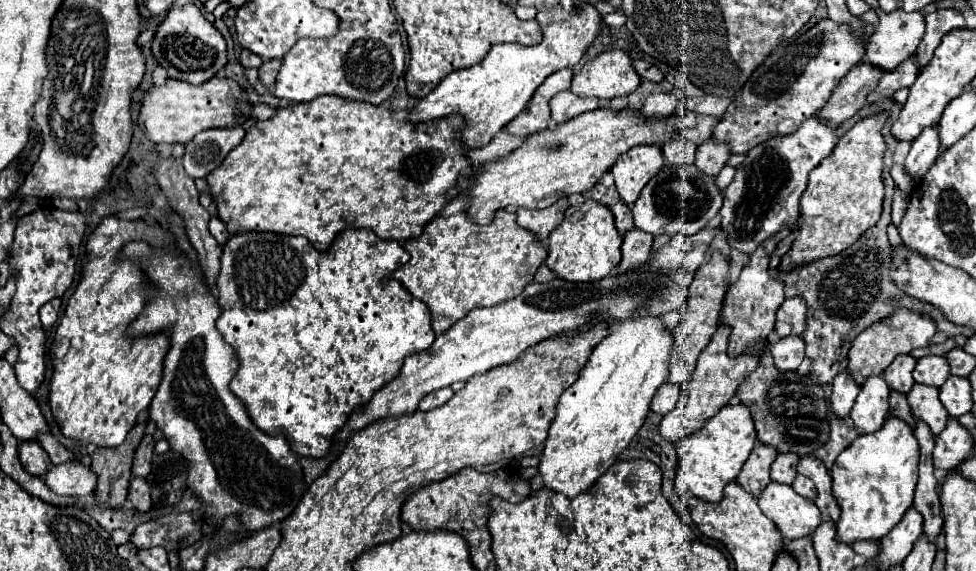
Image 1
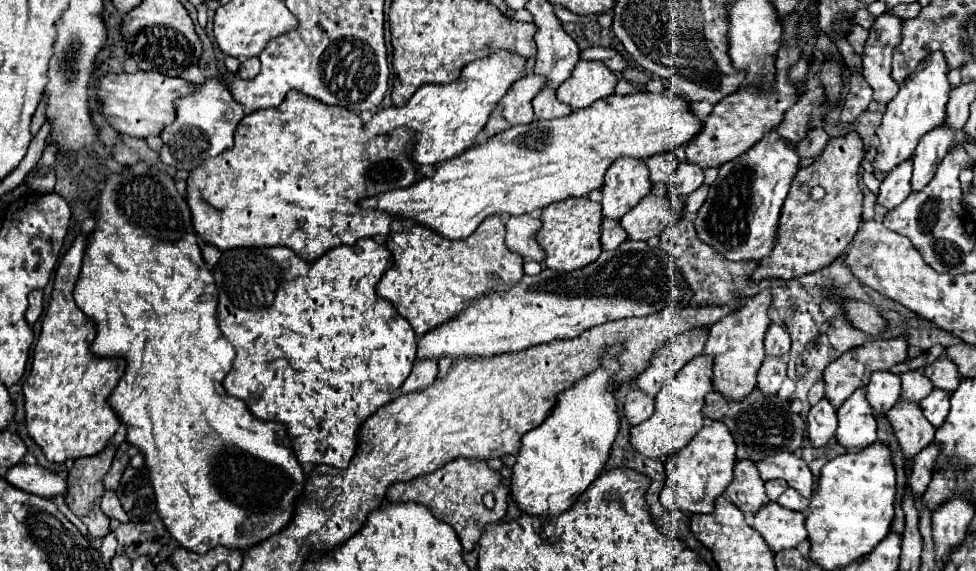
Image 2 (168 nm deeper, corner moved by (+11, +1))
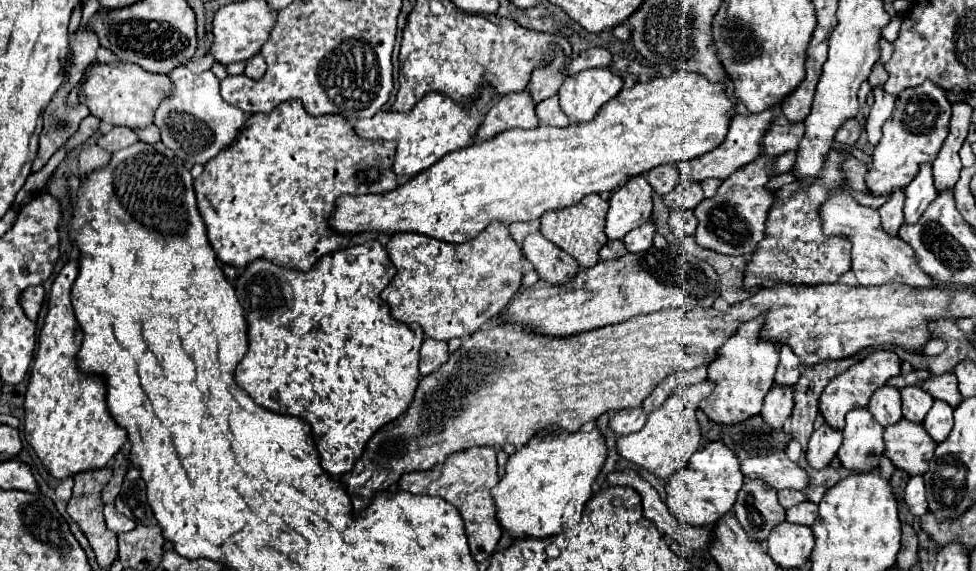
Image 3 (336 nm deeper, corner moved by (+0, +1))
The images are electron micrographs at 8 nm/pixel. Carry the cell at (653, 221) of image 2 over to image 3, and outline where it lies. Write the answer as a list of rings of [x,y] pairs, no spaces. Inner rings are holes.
[[[649,220],[647,224],[631,230],[623,238],[623,242],[625,242],[625,246],[627,246],[629,252],[643,252],[643,250],[647,250],[647,248],[653,246],[653,236],[655,234],[657,234],[657,226],[655,226],[653,220]]]

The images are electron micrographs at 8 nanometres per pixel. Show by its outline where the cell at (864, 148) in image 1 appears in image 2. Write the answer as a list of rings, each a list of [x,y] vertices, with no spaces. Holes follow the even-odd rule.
[[[856,132],[832,138],[818,160],[808,168],[800,168],[792,180],[790,192],[782,204],[776,244],[770,256],[762,258],[750,280],[764,278],[796,278],[830,266],[842,256],[862,222],[862,192],[858,188],[858,170],[864,158],[864,144]]]

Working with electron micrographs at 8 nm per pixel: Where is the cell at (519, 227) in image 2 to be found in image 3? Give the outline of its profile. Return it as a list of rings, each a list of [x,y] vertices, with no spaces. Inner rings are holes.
[[[539,230],[525,236],[523,254],[535,266],[535,270],[539,272],[539,278],[553,284],[571,280],[579,270],[579,264],[575,264],[575,260],[571,260],[567,252],[551,244]]]

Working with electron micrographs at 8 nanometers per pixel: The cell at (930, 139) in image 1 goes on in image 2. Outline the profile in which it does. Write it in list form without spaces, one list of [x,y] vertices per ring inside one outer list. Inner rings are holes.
[[[908,160],[908,164],[900,164],[900,168],[894,168],[892,172],[888,172],[888,176],[880,184],[876,204],[884,206],[886,210],[892,212],[892,208],[896,208],[900,202],[904,202],[908,198],[908,194],[910,194],[908,180],[910,178],[912,178],[912,162],[910,160]]]

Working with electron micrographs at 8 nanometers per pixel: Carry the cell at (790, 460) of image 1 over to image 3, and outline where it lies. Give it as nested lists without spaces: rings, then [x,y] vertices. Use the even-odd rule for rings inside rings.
[[[781,490],[779,492],[779,502],[785,506],[785,508],[791,508],[791,506],[795,506],[795,504],[799,504],[799,502],[803,502],[805,500],[805,494],[803,492],[799,492],[799,490]]]

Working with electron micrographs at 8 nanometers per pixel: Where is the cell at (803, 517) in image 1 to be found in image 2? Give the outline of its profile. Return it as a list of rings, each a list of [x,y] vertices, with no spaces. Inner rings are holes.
[[[770,502],[754,516],[752,528],[760,532],[768,548],[776,554],[796,548],[802,540],[806,540],[808,534],[804,532],[804,516],[806,514],[802,512],[788,512],[776,502]]]

